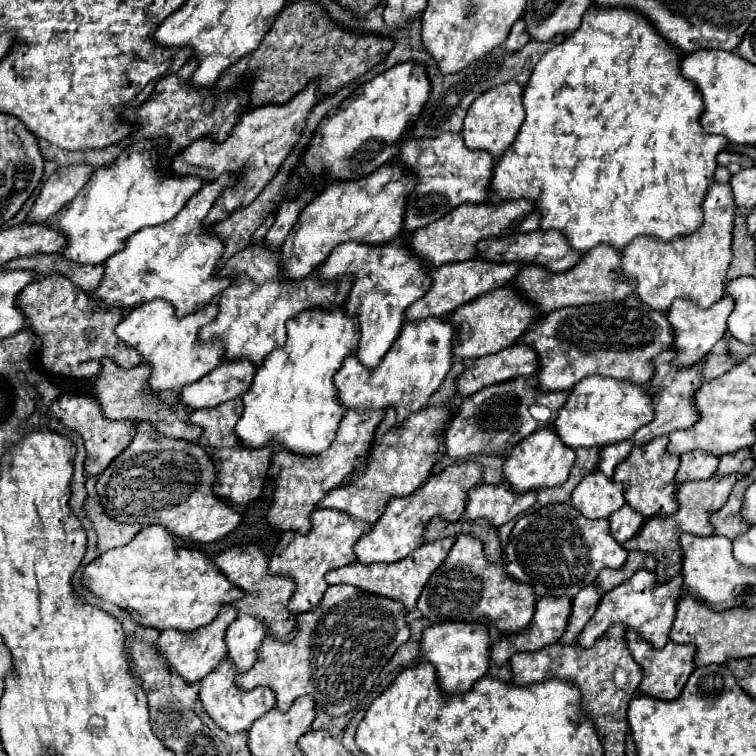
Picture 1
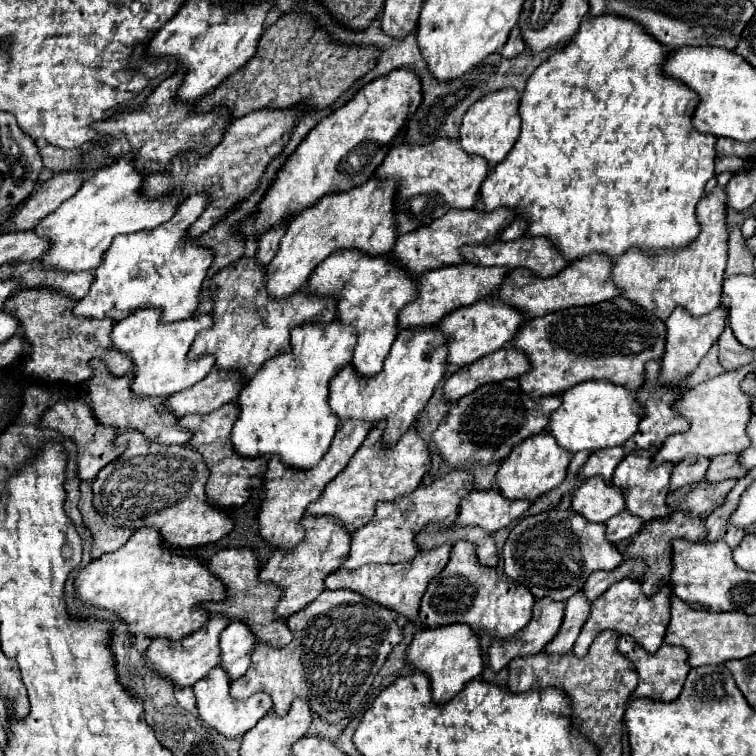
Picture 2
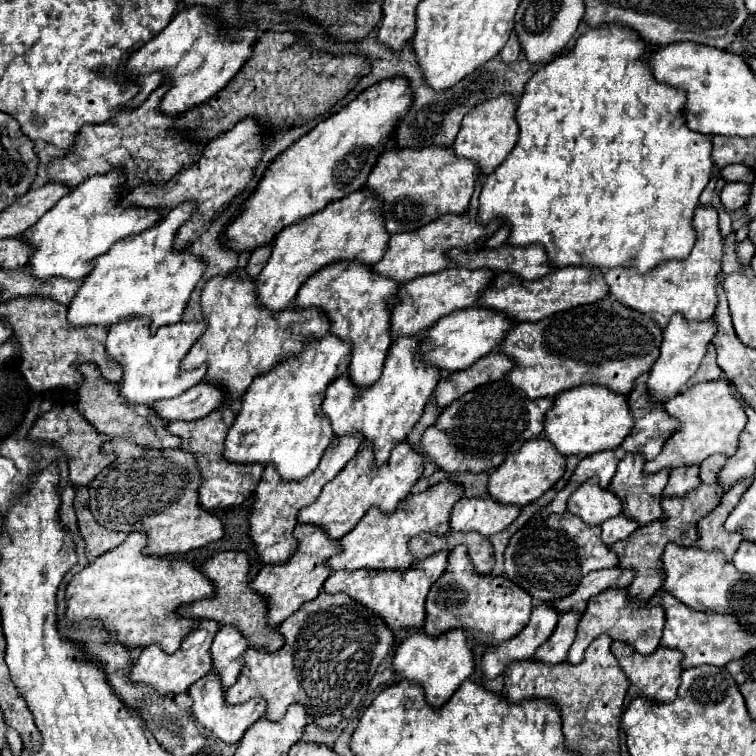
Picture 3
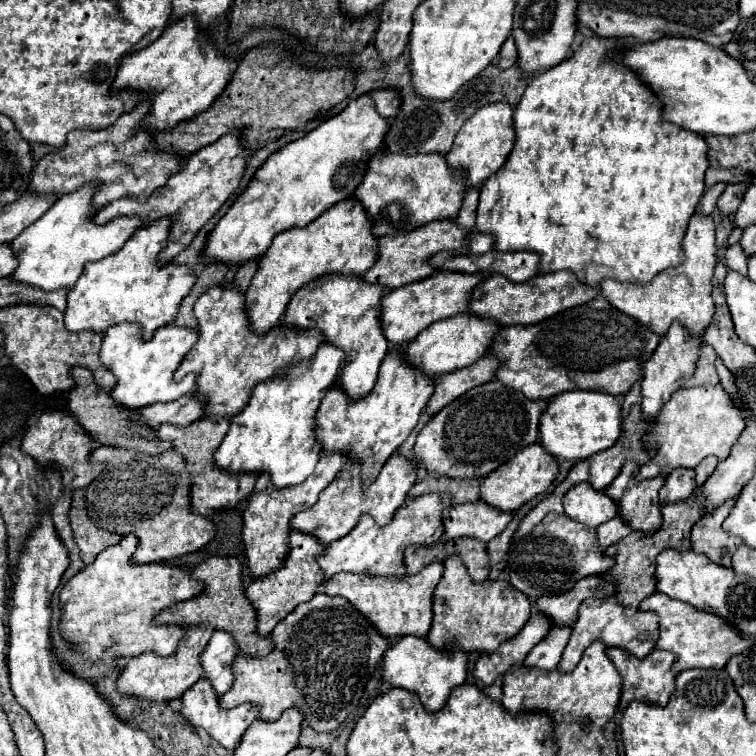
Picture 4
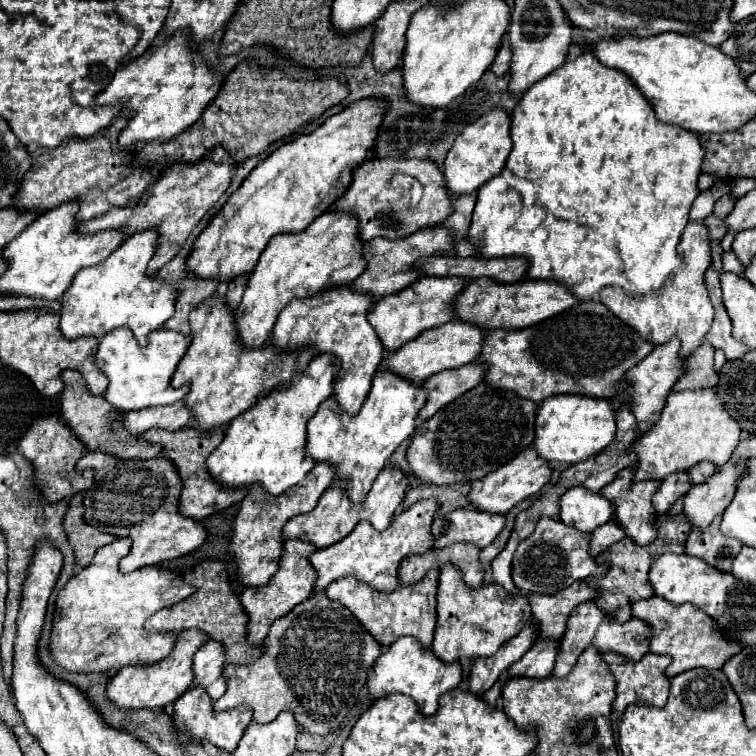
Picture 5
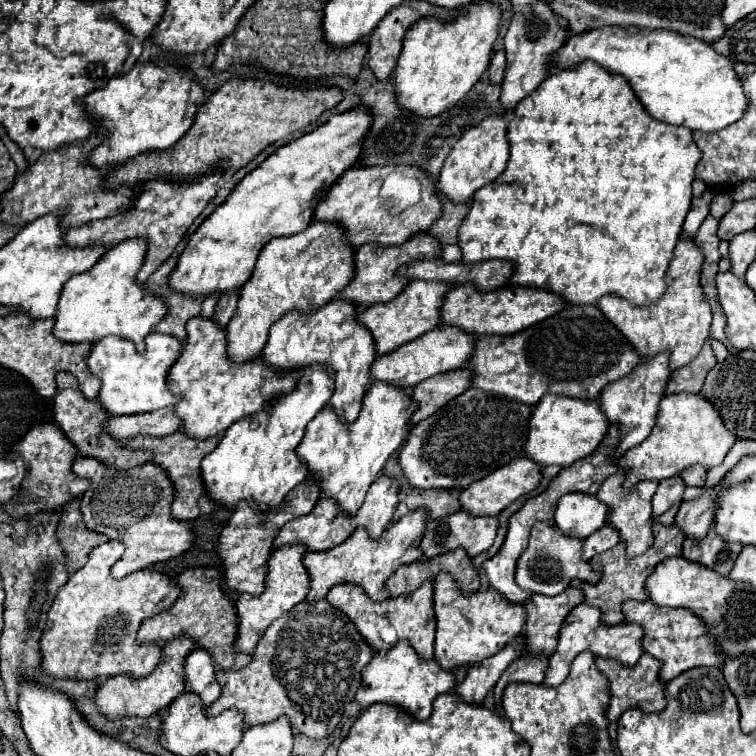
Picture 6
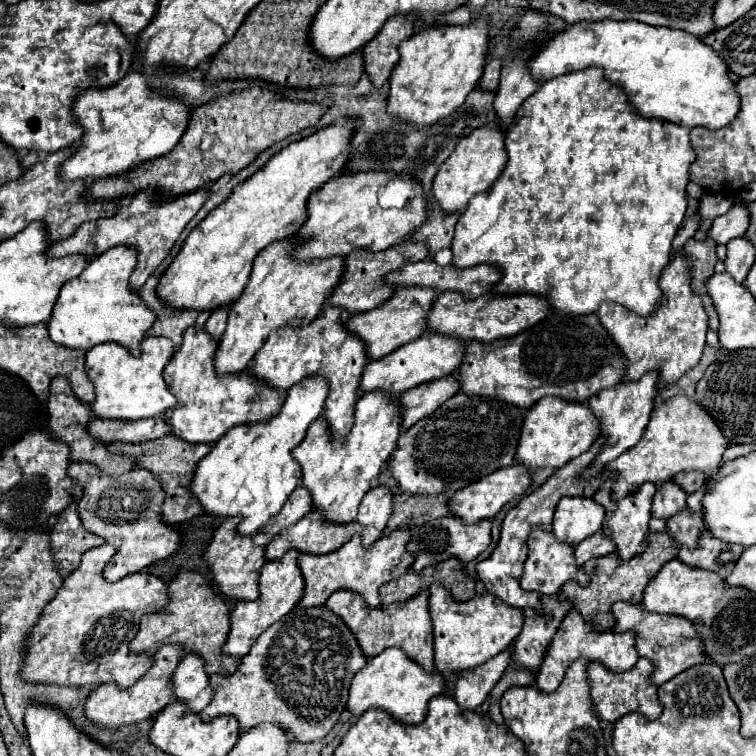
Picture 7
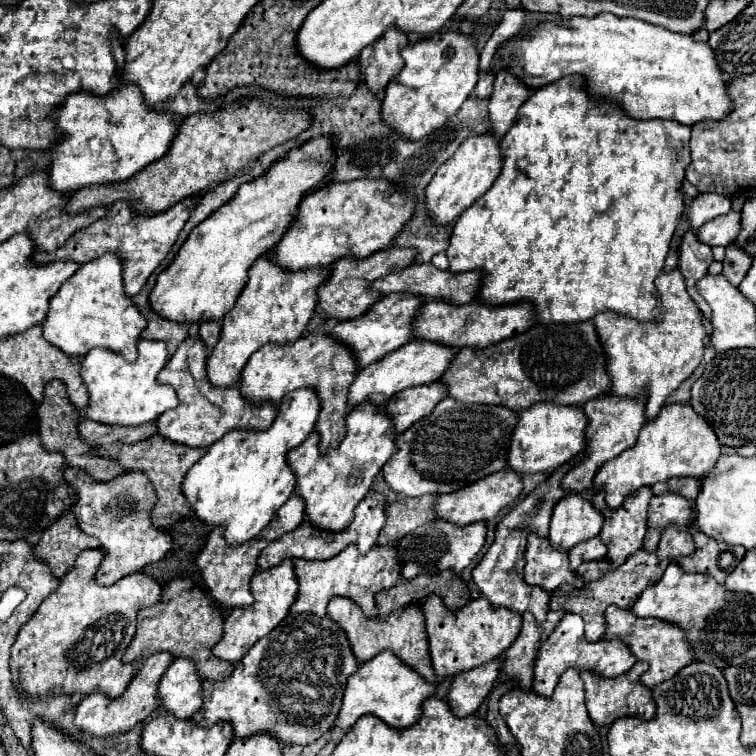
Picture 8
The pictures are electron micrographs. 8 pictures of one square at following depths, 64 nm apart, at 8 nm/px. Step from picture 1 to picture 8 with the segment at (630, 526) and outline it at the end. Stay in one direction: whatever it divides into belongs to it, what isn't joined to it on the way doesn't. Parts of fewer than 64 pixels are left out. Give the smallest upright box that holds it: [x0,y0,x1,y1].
[568,538,604,570]

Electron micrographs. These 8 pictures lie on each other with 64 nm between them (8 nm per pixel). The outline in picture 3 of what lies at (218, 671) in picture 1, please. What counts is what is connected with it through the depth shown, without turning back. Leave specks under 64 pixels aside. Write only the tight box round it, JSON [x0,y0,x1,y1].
[188,672,266,744]

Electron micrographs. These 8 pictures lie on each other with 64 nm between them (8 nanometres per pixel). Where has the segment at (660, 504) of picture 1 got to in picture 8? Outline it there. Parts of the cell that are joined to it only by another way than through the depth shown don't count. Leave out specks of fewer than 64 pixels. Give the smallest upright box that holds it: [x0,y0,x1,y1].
[596,488,652,568]

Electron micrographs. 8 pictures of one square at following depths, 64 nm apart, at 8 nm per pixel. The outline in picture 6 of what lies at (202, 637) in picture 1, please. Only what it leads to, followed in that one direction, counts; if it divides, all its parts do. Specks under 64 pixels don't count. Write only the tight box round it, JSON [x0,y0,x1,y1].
[94,638,192,720]

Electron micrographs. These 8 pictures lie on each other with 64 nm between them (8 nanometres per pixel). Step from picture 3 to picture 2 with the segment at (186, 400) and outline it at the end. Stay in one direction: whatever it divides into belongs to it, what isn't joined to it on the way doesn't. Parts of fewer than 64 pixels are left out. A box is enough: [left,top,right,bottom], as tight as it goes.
[164,368,240,418]

